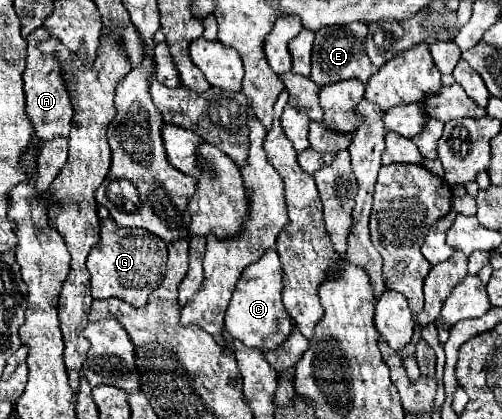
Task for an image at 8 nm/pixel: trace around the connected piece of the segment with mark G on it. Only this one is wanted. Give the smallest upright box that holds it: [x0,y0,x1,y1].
[86,219,166,307]

